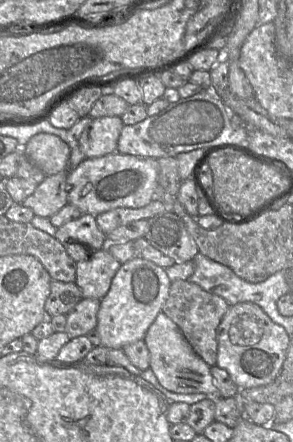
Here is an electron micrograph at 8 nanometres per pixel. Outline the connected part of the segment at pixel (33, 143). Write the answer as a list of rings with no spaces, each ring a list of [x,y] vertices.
[[[38,133],[30,138],[22,151],[27,159],[46,176],[67,171],[70,147],[56,135]]]

